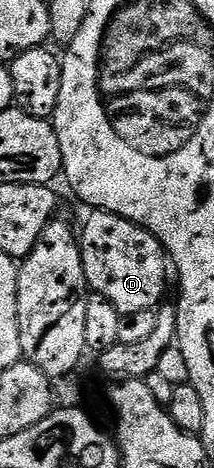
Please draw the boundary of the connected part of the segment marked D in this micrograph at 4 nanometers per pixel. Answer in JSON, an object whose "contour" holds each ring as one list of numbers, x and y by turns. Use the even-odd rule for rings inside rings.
{"contour":[[95,210,83,224,83,232,78,233,81,262,85,270,88,289,94,295,105,298,117,310,120,316,138,314,140,310,155,312,164,303,163,295,167,292,167,268,169,272,169,257,163,250,163,244,148,228,142,228,132,220,121,218,112,212]]}

